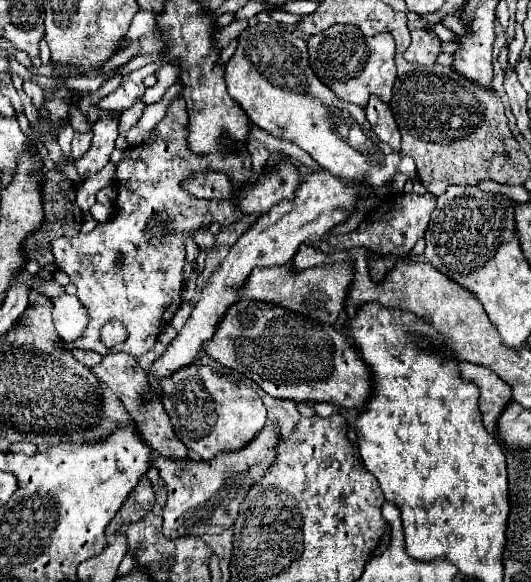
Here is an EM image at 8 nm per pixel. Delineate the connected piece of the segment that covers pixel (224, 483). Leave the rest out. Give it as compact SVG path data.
M267 423L255 439L251 439L243 449L217 453L211 461L181 461L155 455L155 467L167 485L167 505L163 507L163 533L169 539L181 535L213 535L221 533L233 525L239 513L239 505L247 497L247 491L267 473L275 463L279 443L279 425Z

